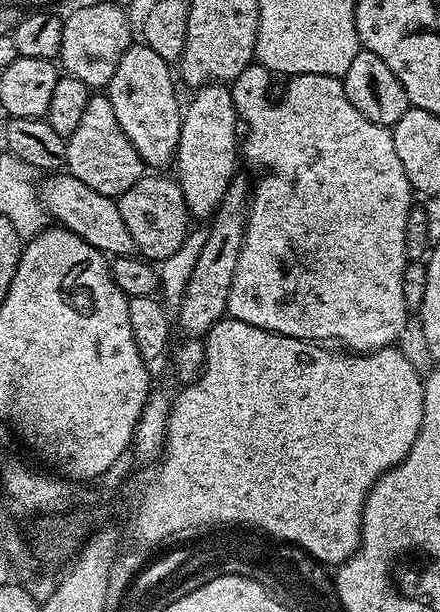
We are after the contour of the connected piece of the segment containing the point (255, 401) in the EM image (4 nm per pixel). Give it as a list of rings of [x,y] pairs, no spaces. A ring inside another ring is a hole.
[[[229,315],[218,321],[211,329],[204,334],[204,344],[206,347],[206,367],[202,370],[197,381],[187,384],[179,391],[178,397],[173,398],[170,407],[170,422],[166,428],[166,440],[164,442],[164,452],[157,458],[162,464],[162,473],[158,473],[158,477],[154,477],[154,481],[150,481],[150,485],[146,485],[146,489],[142,489],[142,514],[138,517],[138,534],[141,537],[163,537],[166,533],[174,533],[174,529],[183,529],[190,525],[198,525],[198,521],[254,521],[254,525],[262,525],[265,529],[274,529],[274,533],[280,534],[282,537],[290,537],[290,541],[302,541],[302,545],[306,545],[312,557],[321,561],[327,567],[337,567],[346,561],[352,554],[358,550],[358,545],[362,541],[362,512],[364,511],[364,503],[366,496],[372,491],[372,487],[378,482],[379,477],[383,473],[393,469],[394,466],[400,464],[408,455],[408,451],[412,451],[412,443],[416,443],[416,435],[422,426],[422,412],[424,411],[424,381],[414,370],[414,365],[398,350],[398,347],[387,347],[384,349],[376,349],[373,353],[360,353],[357,355],[347,355],[342,353],[329,353],[329,348],[323,347],[321,344],[312,341],[301,341],[295,337],[285,337],[279,333],[273,333],[267,329],[260,327],[252,327],[248,323],[244,323],[240,319]]]

